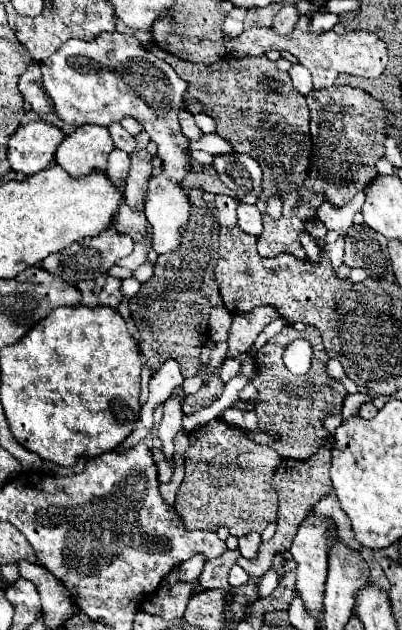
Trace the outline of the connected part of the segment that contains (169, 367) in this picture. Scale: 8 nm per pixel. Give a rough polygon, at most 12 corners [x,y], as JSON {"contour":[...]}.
{"contour":[[167,360],[149,381],[139,420],[153,426],[164,403],[184,377],[177,360]]}

